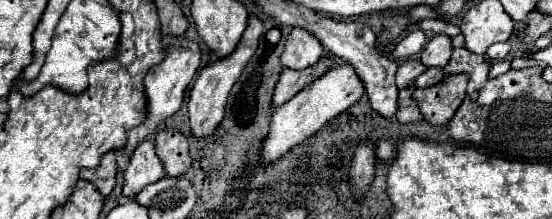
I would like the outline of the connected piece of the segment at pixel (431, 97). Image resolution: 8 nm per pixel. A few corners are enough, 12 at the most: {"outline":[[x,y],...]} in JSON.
{"outline":[[448,74],[414,100],[432,126],[444,126],[462,104],[466,74]]}

